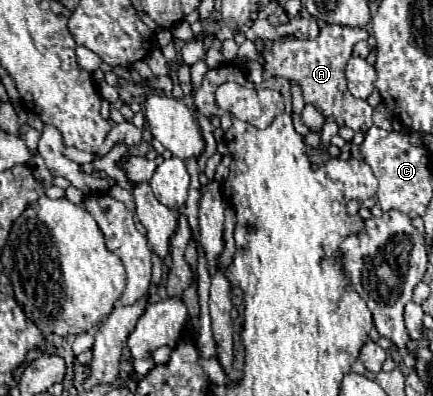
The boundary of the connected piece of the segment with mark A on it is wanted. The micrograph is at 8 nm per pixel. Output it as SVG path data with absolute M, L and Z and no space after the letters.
M337 24L323 26L319 36L313 40L279 36L271 44L267 44L265 52L261 54L265 60L263 68L269 76L283 76L289 82L297 82L301 86L305 104L313 104L315 110L323 114L323 118L333 118L339 126L353 128L353 132L365 132L373 126L371 122L373 108L365 100L353 98L353 94L347 90L343 70L345 62L351 58L353 46L359 40L367 40L367 36L369 36L367 30Z

